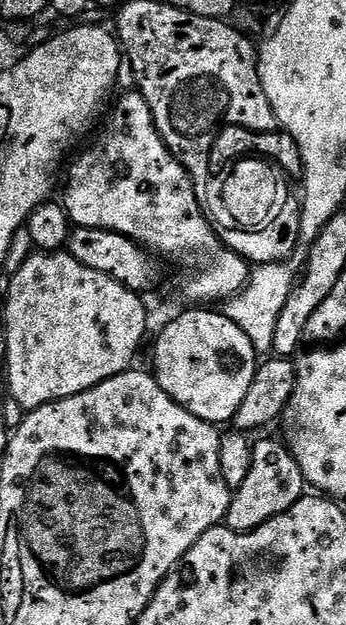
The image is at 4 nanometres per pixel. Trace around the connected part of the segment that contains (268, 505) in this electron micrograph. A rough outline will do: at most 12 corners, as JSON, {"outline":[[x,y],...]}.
{"outline":[[255,440],[225,528],[250,533],[307,489],[281,440]]}

